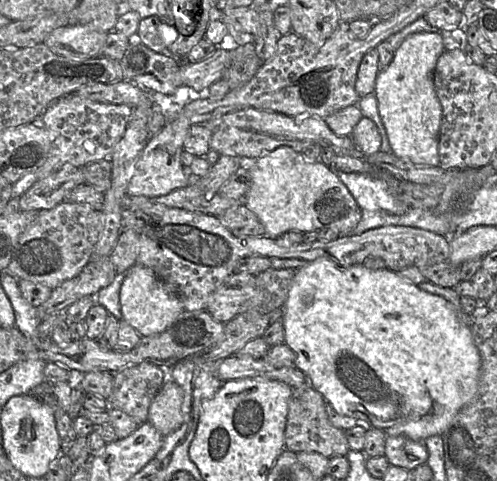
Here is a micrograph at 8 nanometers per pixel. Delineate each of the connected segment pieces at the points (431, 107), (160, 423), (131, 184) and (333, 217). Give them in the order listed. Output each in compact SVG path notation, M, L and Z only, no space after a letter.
M439 32L411 34L395 50L390 64L380 70L376 78L374 93L391 152L418 167L439 166L438 145L442 108L436 94L433 72L444 50L442 35Z
M171 379L163 383L153 399L148 411L148 422L163 437L170 435L182 426L184 422L183 401L184 394L181 387Z
M176 114L160 132L148 139L127 169L127 195L154 198L188 185L191 174L182 165L180 156L190 126L191 122L186 116Z
M279 146L248 165L251 184L243 198L243 204L252 211L265 228L265 235L276 239L289 231L307 233L323 228L336 229L340 235L354 235L353 230L361 219L361 212L347 187L337 173L321 161L308 162L301 152L290 146Z

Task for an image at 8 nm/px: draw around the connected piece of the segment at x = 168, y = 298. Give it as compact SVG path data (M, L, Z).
M135 264L124 275L119 302L122 320L131 325L141 337L151 336L167 329L184 311L177 290L160 279L151 269Z

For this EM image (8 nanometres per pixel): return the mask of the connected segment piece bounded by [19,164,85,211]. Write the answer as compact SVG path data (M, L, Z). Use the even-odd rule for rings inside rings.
M64 165L52 175L37 181L19 199L23 211L50 210L66 200L69 192L85 184L83 168Z

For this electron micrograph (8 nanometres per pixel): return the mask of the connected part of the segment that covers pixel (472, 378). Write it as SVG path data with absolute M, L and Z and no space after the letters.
M320 257L297 269L282 307L284 343L295 353L295 367L302 371L309 384L341 415L353 417L358 425L377 429L386 436L406 436L415 441L442 435L458 412L471 401L478 390L481 357L472 338L471 327L463 323L454 307L443 297L430 294L390 269L370 270L362 264L344 267Z

